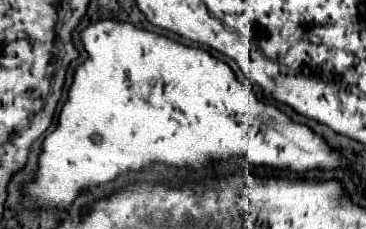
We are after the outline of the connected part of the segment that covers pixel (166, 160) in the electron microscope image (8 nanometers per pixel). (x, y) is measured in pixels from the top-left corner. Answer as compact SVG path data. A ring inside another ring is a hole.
M100 20L82 32L88 60L74 72L68 102L62 108L58 128L44 140L34 182L26 184L26 196L34 206L70 208L72 200L86 186L112 182L128 170L140 170L150 162L178 168L202 168L214 160L244 156L252 166L272 166L304 174L308 170L332 170L348 166L338 150L332 150L308 126L294 122L276 106L258 100L242 86L230 66L202 48L188 48L170 38L142 28Z

